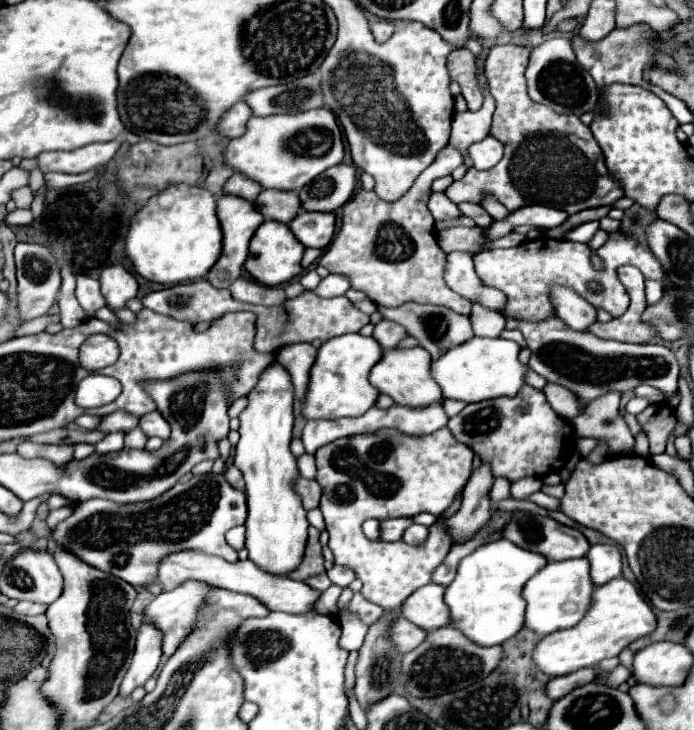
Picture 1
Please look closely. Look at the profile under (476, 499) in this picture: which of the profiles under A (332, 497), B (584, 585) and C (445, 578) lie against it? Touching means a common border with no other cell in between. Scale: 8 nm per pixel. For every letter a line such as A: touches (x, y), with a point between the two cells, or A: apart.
A: touches (449, 532)
B: apart
C: touches (475, 533)

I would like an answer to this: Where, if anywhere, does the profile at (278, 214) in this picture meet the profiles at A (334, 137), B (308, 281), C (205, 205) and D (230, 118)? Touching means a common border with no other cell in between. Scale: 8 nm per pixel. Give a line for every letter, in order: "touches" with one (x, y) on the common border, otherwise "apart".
A: touches (280, 190)
B: apart
C: apart
D: apart

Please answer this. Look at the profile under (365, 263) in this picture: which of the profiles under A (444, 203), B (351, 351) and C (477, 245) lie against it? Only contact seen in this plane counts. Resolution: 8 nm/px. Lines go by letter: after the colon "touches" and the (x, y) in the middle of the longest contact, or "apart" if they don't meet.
A: touches (429, 208)
B: apart
C: touches (438, 244)

